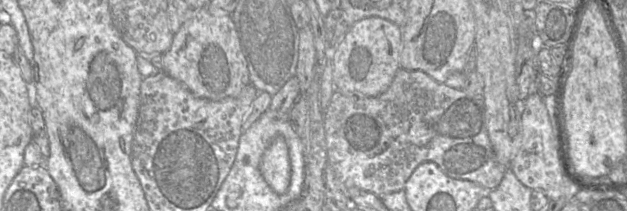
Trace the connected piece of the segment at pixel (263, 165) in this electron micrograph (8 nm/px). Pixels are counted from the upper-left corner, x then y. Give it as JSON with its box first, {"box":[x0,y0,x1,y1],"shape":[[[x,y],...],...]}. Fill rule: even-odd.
{"box":[260,137,292,194],"shape":[[[277,137],[260,161],[260,171],[268,185],[278,194],[288,192],[292,168],[286,142]]]}

